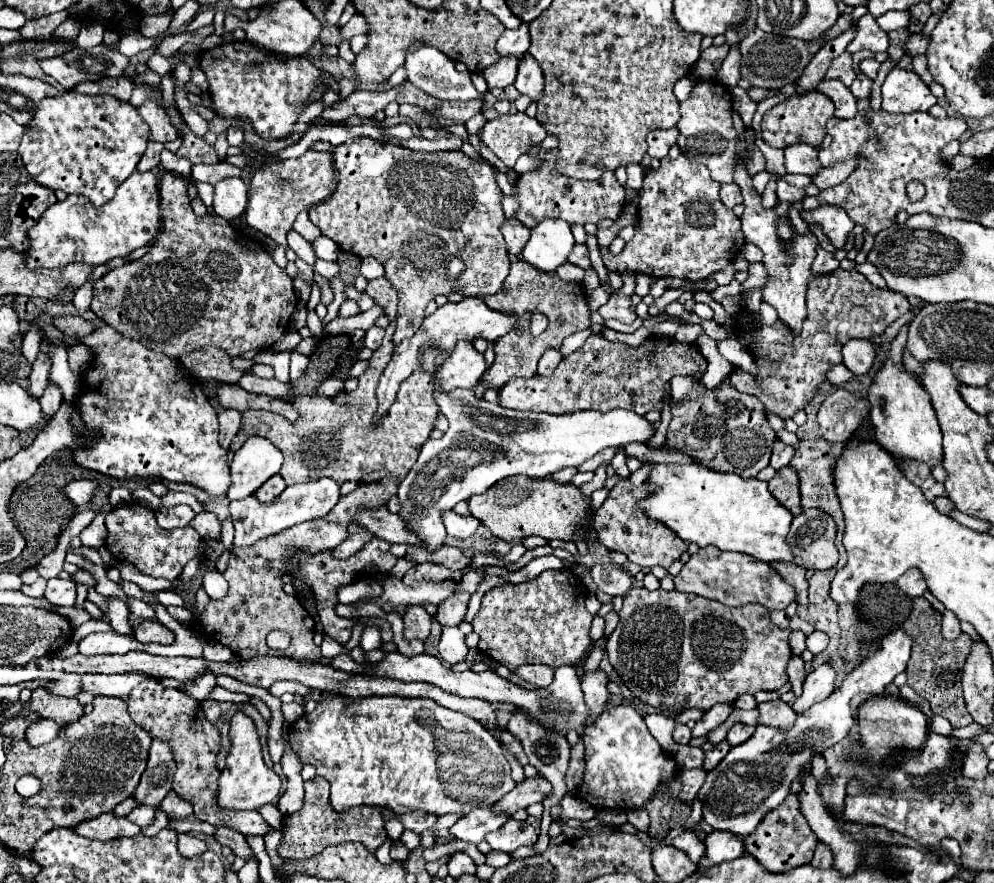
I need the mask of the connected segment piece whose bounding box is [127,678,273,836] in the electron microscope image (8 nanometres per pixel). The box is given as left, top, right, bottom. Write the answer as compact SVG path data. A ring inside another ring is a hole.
M145 678L139 686L135 686L129 692L129 716L137 726L147 730L151 736L159 736L161 740L169 738L175 744L175 762L177 762L177 774L173 780L173 790L177 792L179 798L187 800L193 806L193 814L201 822L209 822L213 826L227 826L233 828L241 834L253 834L253 836L265 836L273 832L273 828L261 818L257 810L251 812L223 812L215 804L215 788L219 780L219 770L217 770L217 754L221 748L221 736L219 728L211 724L203 710L201 704L197 704L193 698L189 698L185 692L175 690L175 688L163 688L157 678Z

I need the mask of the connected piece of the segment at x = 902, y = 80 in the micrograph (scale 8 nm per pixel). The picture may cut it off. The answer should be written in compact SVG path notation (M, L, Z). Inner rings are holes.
M897 66L887 74L881 92L883 110L891 114L927 112L933 104L937 104L929 86L915 72L907 72Z

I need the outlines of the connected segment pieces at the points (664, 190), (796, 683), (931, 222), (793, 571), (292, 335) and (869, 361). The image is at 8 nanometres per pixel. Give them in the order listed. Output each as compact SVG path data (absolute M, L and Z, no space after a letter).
M679 156L675 160L661 158L659 170L649 170L643 178L641 186L641 200L637 204L639 210L639 226L635 236L625 244L623 252L619 256L613 256L609 250L601 248L603 264L607 270L613 272L641 272L653 278L685 278L691 282L707 280L717 270L723 270L743 248L743 230L739 228L739 218L733 214L733 210L723 208L723 202L719 200L719 184L711 180L707 166L703 164L691 164L685 156Z
M791 656L789 660L789 666L787 666L787 676L789 676L789 682L791 682L791 690L795 696L801 694L801 686L803 686L803 680L807 676L805 672L805 664L799 656Z
M915 214L915 216L907 218L907 230L909 232L913 232L913 230L935 232L935 226L937 226L937 218L931 214Z
M771 562L771 566L787 580L795 590L797 590L797 604L807 604L807 578L805 578L805 568L793 564L793 562Z
M289 330L287 334L285 334L285 338L283 340L279 340L273 348L275 350L279 350L279 352L283 352L283 350L293 350L297 344L301 342L301 336L299 336L299 332L295 332L295 330Z
M849 340L843 346L843 364L855 374L867 374L875 362L875 346L869 340Z

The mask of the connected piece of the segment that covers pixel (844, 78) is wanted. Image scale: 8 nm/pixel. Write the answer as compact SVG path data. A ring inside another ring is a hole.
M841 54L831 66L829 66L829 70L827 70L827 76L825 76L827 80L831 78L831 80L841 80L847 88L851 86L851 82L855 80L855 72L853 72L853 68L851 68L851 54Z

